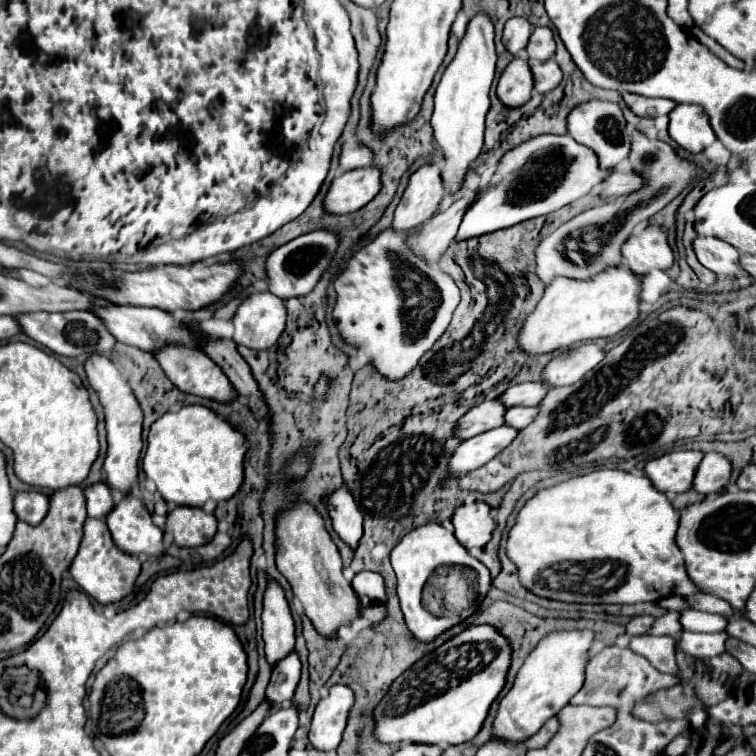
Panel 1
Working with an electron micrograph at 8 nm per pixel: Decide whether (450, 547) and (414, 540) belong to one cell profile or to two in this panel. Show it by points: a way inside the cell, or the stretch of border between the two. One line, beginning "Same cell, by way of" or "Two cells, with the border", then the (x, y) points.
Same cell, by way of (433, 542)

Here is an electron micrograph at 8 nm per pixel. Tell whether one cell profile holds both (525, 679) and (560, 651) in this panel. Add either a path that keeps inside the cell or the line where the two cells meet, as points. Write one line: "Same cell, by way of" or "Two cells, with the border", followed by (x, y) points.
Same cell, by way of (542, 665)

